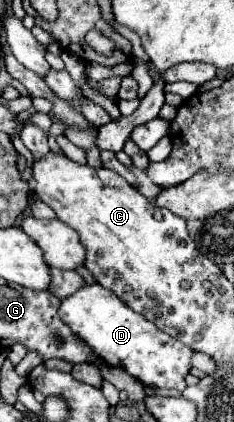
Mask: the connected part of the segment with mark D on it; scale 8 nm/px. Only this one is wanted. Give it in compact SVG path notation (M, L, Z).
M85 283L73 295L65 297L59 307L61 319L81 337L99 357L113 367L123 367L141 383L153 383L163 389L185 391L185 375L191 369L191 347L159 331L143 315L131 311L113 291L99 283Z

